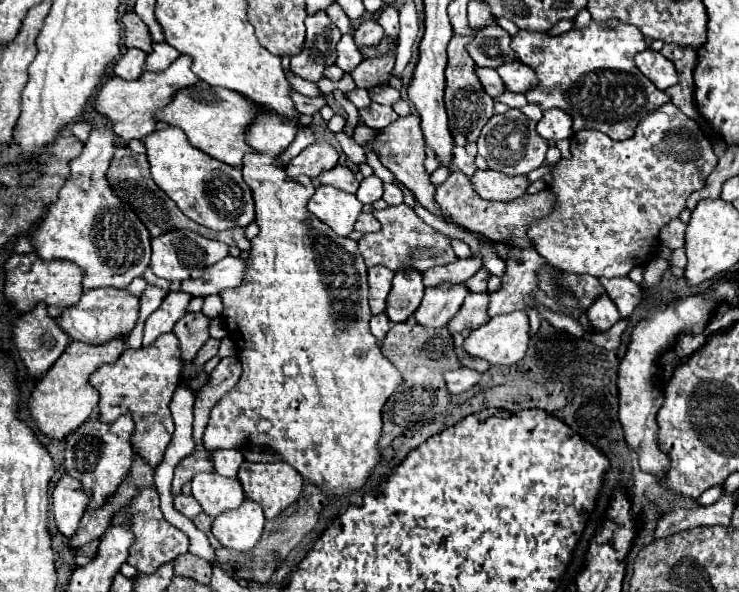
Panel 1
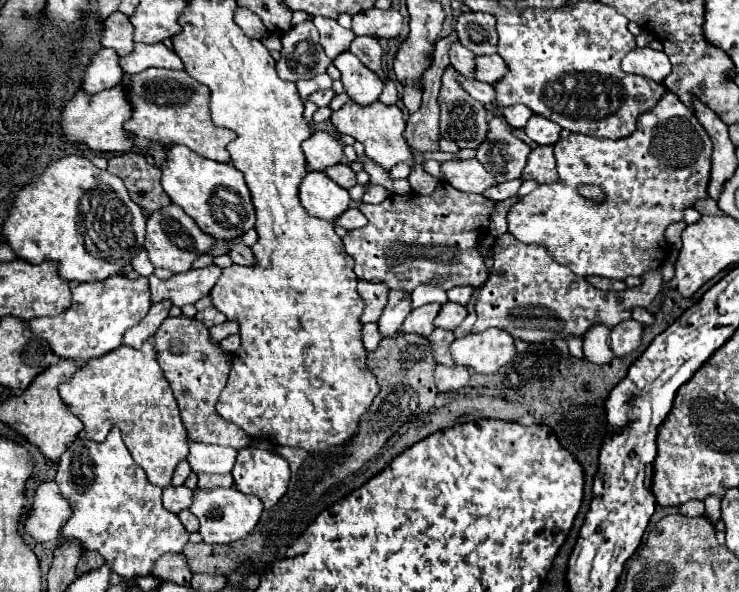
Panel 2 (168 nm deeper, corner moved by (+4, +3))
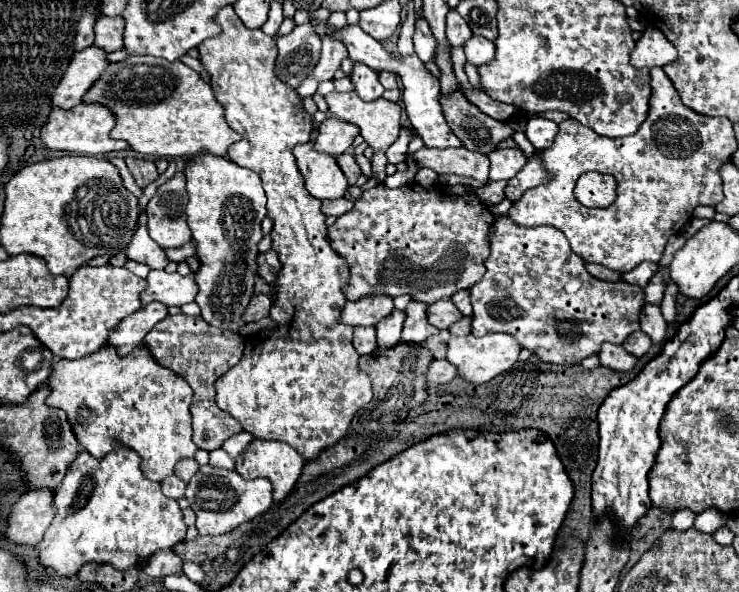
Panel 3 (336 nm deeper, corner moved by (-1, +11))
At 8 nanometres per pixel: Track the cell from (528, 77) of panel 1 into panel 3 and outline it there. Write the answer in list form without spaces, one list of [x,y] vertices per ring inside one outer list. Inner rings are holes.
[[[471,36],[463,48],[467,54],[467,62],[471,62],[473,66],[487,64],[495,56],[495,44],[489,42],[487,38],[481,38],[481,36]]]

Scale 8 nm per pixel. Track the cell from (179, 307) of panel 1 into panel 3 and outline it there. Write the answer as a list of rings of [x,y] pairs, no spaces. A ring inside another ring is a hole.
[[[147,304],[133,316],[127,316],[117,324],[107,338],[107,346],[117,350],[117,356],[127,356],[131,350],[141,346],[143,338],[151,332],[151,328],[167,316],[165,304]]]

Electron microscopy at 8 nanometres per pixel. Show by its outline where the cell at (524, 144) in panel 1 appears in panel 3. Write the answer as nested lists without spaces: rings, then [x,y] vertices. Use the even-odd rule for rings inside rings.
[[[501,148],[489,154],[491,160],[491,174],[489,180],[511,180],[523,166],[525,166],[525,154],[521,150]]]

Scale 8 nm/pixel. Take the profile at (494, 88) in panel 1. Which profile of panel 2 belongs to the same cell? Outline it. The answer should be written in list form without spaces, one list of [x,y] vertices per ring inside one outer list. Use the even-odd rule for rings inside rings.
[[[456,42],[450,48],[450,62],[464,78],[468,78],[468,80],[476,78],[476,56],[472,52],[468,52],[468,48],[460,46],[460,42]]]

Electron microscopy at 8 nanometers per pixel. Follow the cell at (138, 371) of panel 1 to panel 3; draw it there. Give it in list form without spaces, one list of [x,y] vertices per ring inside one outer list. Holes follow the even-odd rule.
[[[105,346],[77,360],[57,360],[47,378],[47,386],[51,392],[45,404],[53,408],[61,408],[67,414],[67,420],[71,424],[77,442],[93,458],[103,458],[105,454],[117,450],[117,444],[123,444],[139,454],[141,472],[149,480],[159,482],[165,476],[173,476],[173,466],[181,458],[193,458],[193,454],[197,452],[197,446],[191,440],[193,430],[191,430],[191,412],[189,412],[193,390],[181,376],[157,364],[149,354],[149,350],[145,350],[143,346],[135,348],[129,356],[123,358],[115,356],[113,348]]]

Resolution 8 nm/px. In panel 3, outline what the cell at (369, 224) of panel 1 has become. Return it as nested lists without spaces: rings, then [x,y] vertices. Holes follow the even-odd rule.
[[[337,198],[337,200],[323,200],[321,202],[321,212],[325,216],[341,216],[353,208],[353,200],[349,198]]]

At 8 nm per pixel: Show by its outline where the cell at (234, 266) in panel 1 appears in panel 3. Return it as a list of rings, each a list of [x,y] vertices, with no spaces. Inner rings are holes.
[[[151,270],[147,276],[147,288],[141,292],[141,304],[161,302],[165,306],[183,306],[193,302],[197,294],[197,284],[193,282],[193,274],[167,274],[165,270]]]

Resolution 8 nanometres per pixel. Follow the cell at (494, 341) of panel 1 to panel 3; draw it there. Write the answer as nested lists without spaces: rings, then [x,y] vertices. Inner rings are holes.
[[[473,334],[463,336],[463,338],[455,338],[451,336],[449,344],[447,344],[447,360],[457,368],[457,374],[469,382],[469,384],[485,384],[491,382],[495,376],[511,370],[511,366],[517,362],[519,358],[519,344],[517,340],[513,340],[513,336],[505,336],[505,334],[489,334],[483,338],[475,338]]]

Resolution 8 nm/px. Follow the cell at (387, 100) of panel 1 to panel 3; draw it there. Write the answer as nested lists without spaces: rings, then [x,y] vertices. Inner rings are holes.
[[[355,64],[353,74],[351,74],[351,80],[353,80],[355,92],[357,92],[363,100],[367,100],[367,102],[381,98],[381,94],[385,92],[385,88],[381,86],[377,74],[375,74],[371,68],[365,68],[363,64]]]

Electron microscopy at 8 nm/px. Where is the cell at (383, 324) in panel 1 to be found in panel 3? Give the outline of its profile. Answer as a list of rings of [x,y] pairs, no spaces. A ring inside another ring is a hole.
[[[355,328],[353,330],[353,346],[359,356],[373,354],[377,350],[377,342],[373,340],[375,328]]]

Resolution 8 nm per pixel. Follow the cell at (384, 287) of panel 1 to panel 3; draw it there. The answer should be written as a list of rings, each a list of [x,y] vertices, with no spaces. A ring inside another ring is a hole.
[[[369,296],[357,304],[347,302],[339,322],[347,326],[375,326],[379,320],[393,312],[393,300],[385,296]]]

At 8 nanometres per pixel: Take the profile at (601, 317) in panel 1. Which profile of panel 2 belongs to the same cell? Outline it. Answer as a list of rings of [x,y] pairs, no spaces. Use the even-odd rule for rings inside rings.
[[[602,322],[588,328],[588,332],[584,334],[584,356],[590,362],[606,364],[608,360],[614,358],[614,354],[610,350],[610,332],[612,332],[612,328],[608,328]]]

